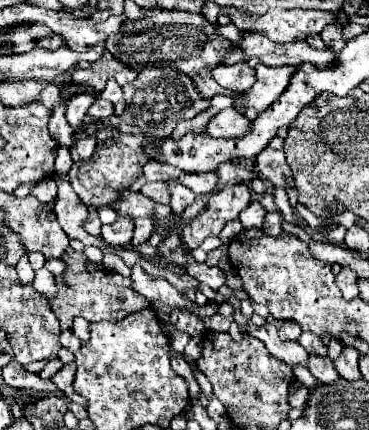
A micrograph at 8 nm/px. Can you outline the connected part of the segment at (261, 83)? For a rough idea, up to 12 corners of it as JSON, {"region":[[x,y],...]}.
{"region":[[256,66],[256,84],[236,110],[266,110],[288,86],[296,66]]}

